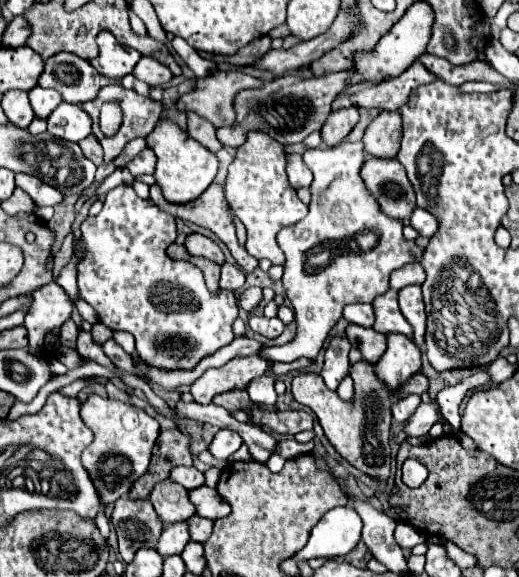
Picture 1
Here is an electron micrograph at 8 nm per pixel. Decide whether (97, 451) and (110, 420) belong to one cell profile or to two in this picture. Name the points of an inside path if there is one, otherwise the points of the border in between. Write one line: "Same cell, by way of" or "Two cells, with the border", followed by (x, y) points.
Same cell, by way of (104, 437)

